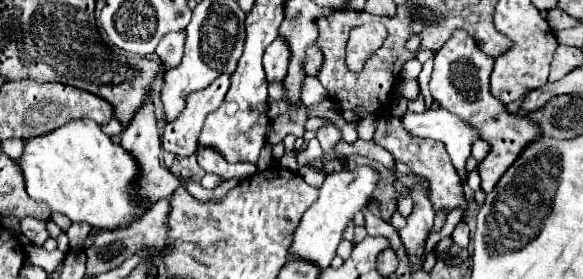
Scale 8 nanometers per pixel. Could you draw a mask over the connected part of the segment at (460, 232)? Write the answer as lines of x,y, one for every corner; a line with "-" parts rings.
462,220
454,229
452,233
452,238
454,242
457,243
460,247
467,248
470,242
469,232
470,229
468,225

